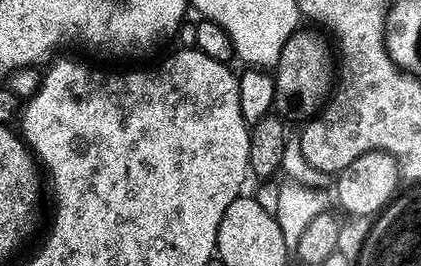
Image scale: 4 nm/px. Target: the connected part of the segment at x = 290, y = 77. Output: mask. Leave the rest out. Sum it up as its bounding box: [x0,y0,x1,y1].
[273,32,335,122]

